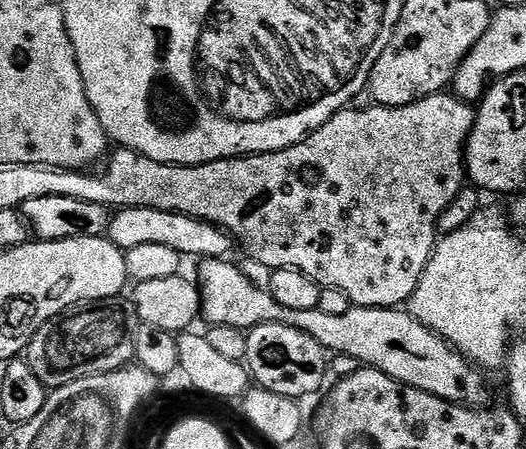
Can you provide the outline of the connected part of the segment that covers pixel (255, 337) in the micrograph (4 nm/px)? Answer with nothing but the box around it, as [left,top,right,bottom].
[245,323,328,399]

